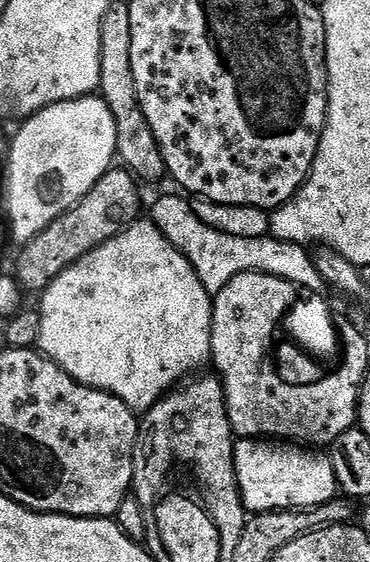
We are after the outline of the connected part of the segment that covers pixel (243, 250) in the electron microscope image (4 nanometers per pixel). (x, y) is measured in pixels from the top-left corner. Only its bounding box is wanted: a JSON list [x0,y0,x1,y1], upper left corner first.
[150,195,329,297]

